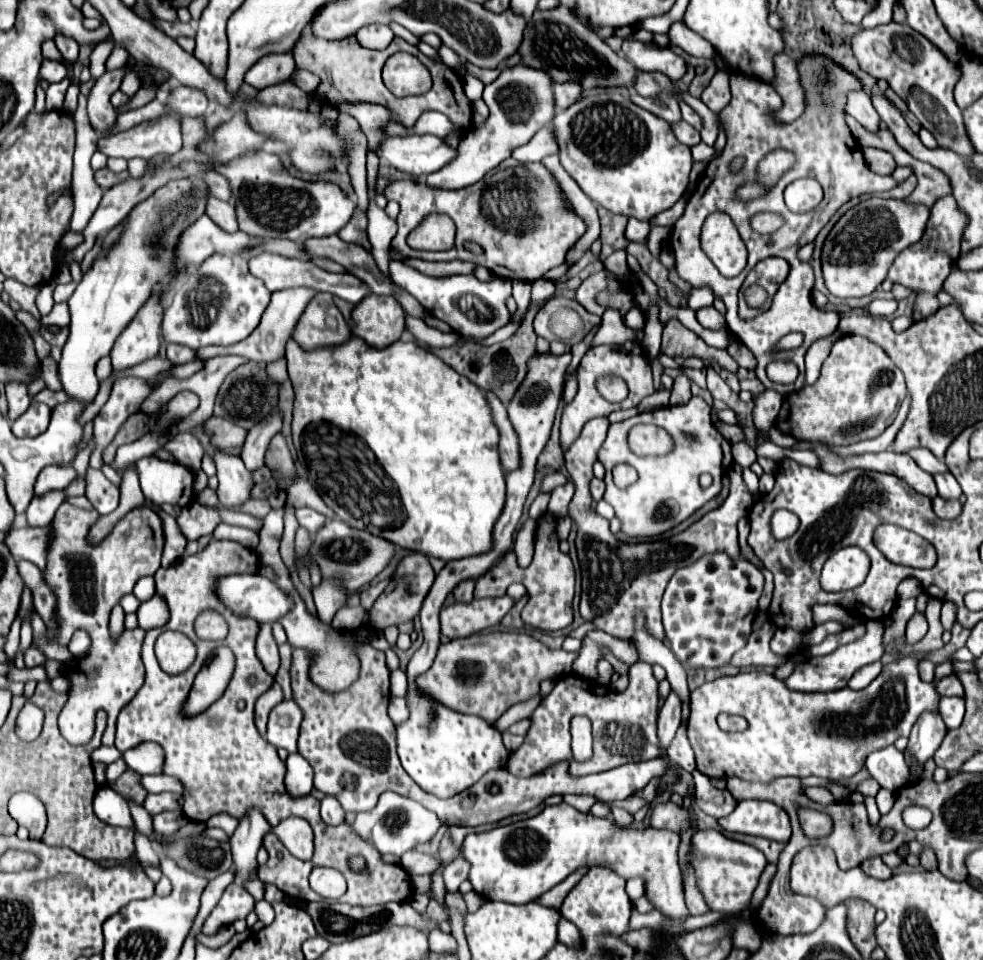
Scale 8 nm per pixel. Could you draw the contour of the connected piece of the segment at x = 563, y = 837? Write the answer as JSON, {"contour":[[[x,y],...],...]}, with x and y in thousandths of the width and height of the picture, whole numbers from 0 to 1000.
{"contour":[[[571,835],[569,840],[556,840],[550,848],[542,852],[534,852],[516,860],[508,860],[497,867],[477,869],[471,877],[471,892],[479,898],[477,919],[481,921],[481,927],[495,938],[510,938],[518,942],[542,940],[546,933],[561,927],[565,921],[573,919],[579,910],[595,902],[597,904],[603,904],[603,902],[622,904],[626,910],[630,910],[636,917],[652,915],[656,919],[656,933],[666,944],[666,948],[670,948],[679,958],[691,960],[691,965],[672,967],[672,973],[677,971],[685,977],[693,977],[693,973],[697,973],[695,960],[701,956],[701,948],[695,935],[695,921],[693,921],[693,906],[691,906],[691,879],[693,879],[693,873],[685,865],[664,863],[664,860],[636,863],[636,860],[628,860],[620,852],[593,848],[585,844],[583,840]]]}

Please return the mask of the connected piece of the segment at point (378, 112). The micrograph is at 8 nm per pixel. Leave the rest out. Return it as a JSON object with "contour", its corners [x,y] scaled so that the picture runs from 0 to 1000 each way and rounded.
{"contour":[[[349,108],[345,115],[349,117],[355,117],[357,121],[361,121],[373,142],[373,148],[375,152],[384,154],[386,148],[390,146],[390,140],[388,140],[388,131],[390,129],[396,129],[398,123],[396,123],[396,117],[390,113],[390,110],[381,110],[381,108]]]}

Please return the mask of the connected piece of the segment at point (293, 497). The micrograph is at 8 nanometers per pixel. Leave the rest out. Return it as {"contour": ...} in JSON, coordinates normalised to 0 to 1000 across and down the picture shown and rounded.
{"contour":[[[302,498],[296,506],[294,506],[294,519],[292,519],[300,529],[306,529],[306,527],[314,527],[318,531],[322,531],[322,521],[325,515],[318,510],[318,506],[308,500],[308,498]]]}

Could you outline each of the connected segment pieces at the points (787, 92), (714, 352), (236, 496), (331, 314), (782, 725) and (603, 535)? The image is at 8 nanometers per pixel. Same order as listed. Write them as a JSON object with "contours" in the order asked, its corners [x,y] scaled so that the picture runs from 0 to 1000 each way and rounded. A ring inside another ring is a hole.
{"contours":[[[[792,56],[788,60],[788,73],[790,73],[790,81],[786,81],[786,85],[782,88],[795,100],[797,110],[795,115],[788,115],[784,121],[795,129],[803,129],[817,119],[819,98],[813,88],[813,77],[811,77],[807,60],[803,60],[801,56]]],[[[681,333],[679,340],[674,342],[674,356],[672,356],[672,367],[677,367],[683,373],[717,373],[717,375],[731,375],[731,379],[744,388],[748,388],[752,381],[750,377],[740,369],[740,365],[723,363],[719,360],[707,346],[699,344],[691,333]]],[[[200,444],[196,452],[204,458],[204,463],[209,465],[209,471],[219,477],[223,504],[227,506],[227,510],[221,510],[223,525],[229,529],[237,529],[237,527],[245,527],[245,523],[255,521],[255,508],[259,506],[259,502],[255,492],[245,481],[245,477],[225,473],[219,465],[215,465],[213,454],[207,450],[207,444]]],[[[320,306],[318,315],[314,315],[298,344],[298,354],[308,365],[343,360],[355,354],[355,350],[357,344],[349,333],[345,321],[339,317],[337,306]]],[[[917,683],[904,692],[898,694],[896,702],[878,719],[866,719],[856,717],[851,721],[831,721],[831,723],[819,723],[819,721],[805,721],[797,708],[786,706],[786,702],[778,698],[758,698],[748,704],[736,704],[725,710],[717,710],[709,719],[703,721],[703,746],[699,752],[699,769],[705,777],[709,802],[721,810],[754,810],[754,813],[768,813],[768,815],[784,815],[786,810],[795,808],[837,808],[843,813],[864,813],[868,806],[872,806],[880,790],[896,781],[904,775],[908,775],[915,767],[925,767],[929,754],[933,748],[941,742],[953,735],[953,721],[949,713],[941,713],[935,706],[933,698],[935,688]],[[894,725],[894,754],[888,752],[886,746],[886,731]],[[729,742],[746,742],[752,746],[758,746],[762,752],[760,760],[756,763],[733,763],[729,756]]],[[[603,435],[593,444],[591,454],[581,463],[575,471],[575,485],[585,502],[587,510],[579,525],[579,540],[587,546],[587,579],[591,588],[591,627],[589,635],[595,648],[601,648],[607,656],[613,656],[626,665],[644,667],[646,660],[646,638],[654,638],[658,658],[677,669],[677,656],[672,650],[672,621],[681,602],[687,598],[689,592],[703,590],[709,581],[725,575],[738,575],[742,581],[752,581],[752,565],[750,565],[750,544],[756,540],[766,519],[754,500],[754,485],[746,483],[740,492],[744,500],[744,513],[740,521],[729,529],[719,533],[713,542],[703,546],[697,554],[691,554],[683,560],[670,560],[660,565],[634,565],[620,552],[620,542],[611,540],[599,515],[599,502],[603,500],[603,483],[607,479],[607,471],[617,456],[620,438],[617,435]]]]}

